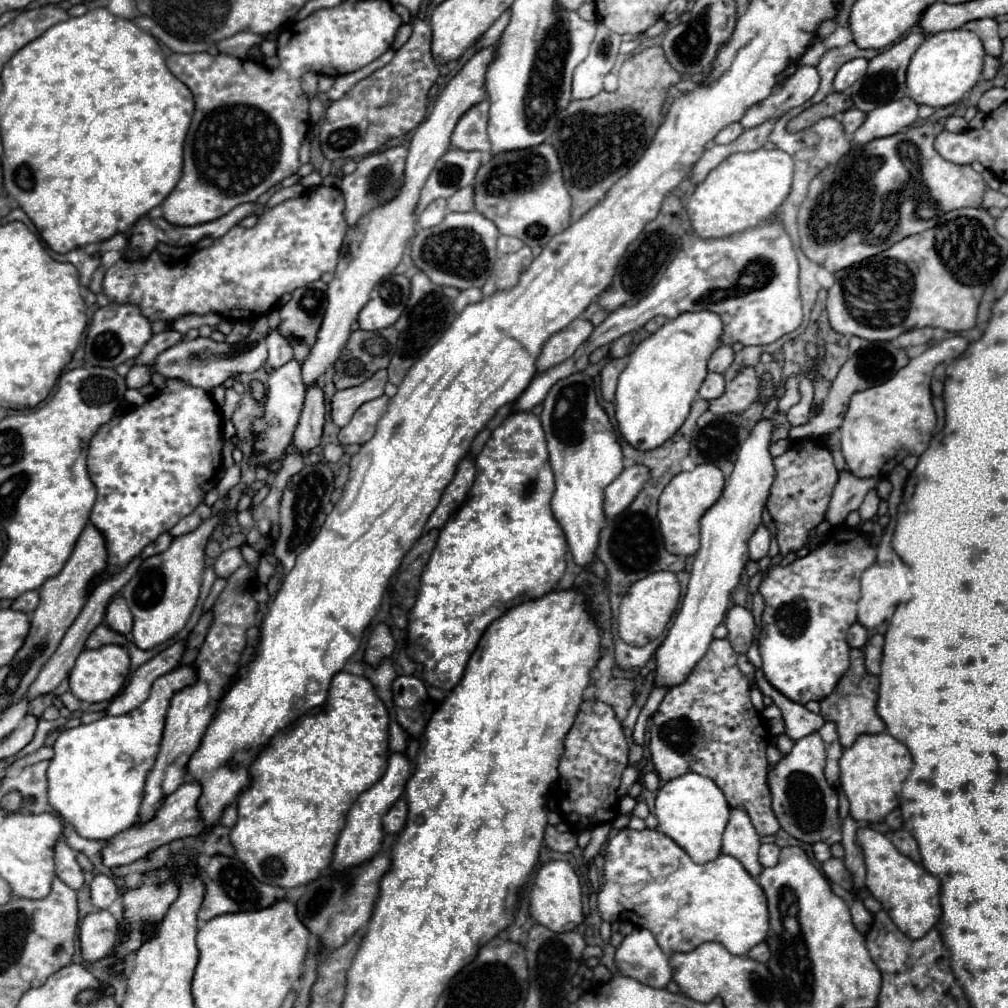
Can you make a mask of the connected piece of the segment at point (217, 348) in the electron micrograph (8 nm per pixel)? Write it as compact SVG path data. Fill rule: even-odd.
M261 316L253 322L253 330L247 336L243 344L227 344L227 342L215 342L211 338L193 338L183 340L165 352L161 352L153 364L133 364L127 374L127 388L143 388L151 384L153 374L161 374L165 380L183 380L191 386L203 388L205 392L211 392L211 388L221 386L229 376L241 374L241 372L255 372L267 362L267 346L265 336L269 334L267 316Z

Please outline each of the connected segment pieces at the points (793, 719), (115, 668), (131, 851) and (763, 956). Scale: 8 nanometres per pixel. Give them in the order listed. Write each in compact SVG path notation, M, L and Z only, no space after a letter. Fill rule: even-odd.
M761 668L755 672L755 678L757 678L757 684L759 684L761 692L765 696L773 698L773 702L779 706L779 710L783 714L783 720L785 720L785 736L789 736L793 742L801 740L803 736L809 736L811 732L817 732L825 724L825 720L819 714L809 712L803 704L797 704L797 702L789 700L777 688L773 688L767 682L767 678L763 676Z
M107 644L95 650L83 650L69 674L69 686L71 692L83 700L83 702L105 702L113 700L117 692L123 688L125 680L129 676L129 654L123 646Z
M189 782L185 786L179 786L177 792L173 792L163 808L155 814L155 818L143 826L135 824L131 826L129 830L125 832L119 832L117 836L113 836L111 840L107 840L105 848L103 848L103 862L109 866L109 868L115 868L115 866L123 866L123 864L133 864L135 860L139 858L145 858L151 850L163 846L163 844L169 844L177 838L187 838L187 836L197 836L205 830L205 822L201 818L201 812L199 812L199 796L201 796L201 784L199 782Z
M761 942L761 944L753 946L753 948L747 952L747 956L751 956L753 960L759 960L759 962L767 962L767 960L769 960L769 948L767 948L765 942Z

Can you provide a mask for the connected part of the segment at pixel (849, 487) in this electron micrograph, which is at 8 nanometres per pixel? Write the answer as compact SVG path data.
M843 472L835 486L833 498L827 510L827 522L831 526L845 524L845 518L851 510L857 510L865 498L865 494L875 488L877 478L855 478L853 474Z

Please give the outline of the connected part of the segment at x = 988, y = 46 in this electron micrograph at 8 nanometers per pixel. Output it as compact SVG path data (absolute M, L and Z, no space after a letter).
M981 18L981 20L967 22L963 28L975 32L981 38L987 54L991 54L991 56L1001 54L1001 38L999 38L999 32L997 32L997 22L993 18Z

